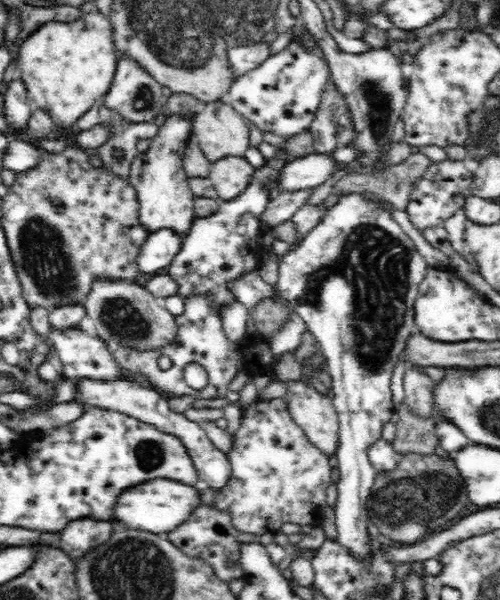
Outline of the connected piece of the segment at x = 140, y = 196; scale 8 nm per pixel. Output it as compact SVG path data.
M177 114L168 115L166 122L151 140L147 152L138 153L134 157L129 181L136 189L137 202L140 203L140 214L137 216L150 234L169 229L176 235L185 237L197 218L194 213L196 198L183 167L183 153L191 139L192 119Z

